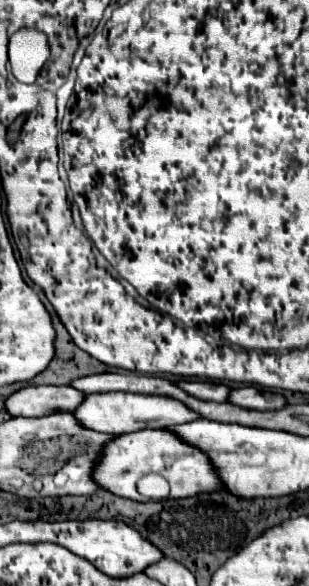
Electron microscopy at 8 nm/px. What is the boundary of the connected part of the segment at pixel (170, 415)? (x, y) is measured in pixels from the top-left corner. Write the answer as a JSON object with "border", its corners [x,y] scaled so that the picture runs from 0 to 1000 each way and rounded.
{"border":[[[401,669],[285,672],[259,686],[259,693],[233,703],[233,710],[265,730],[337,741],[414,741],[472,730],[531,730],[531,727],[634,717],[634,706],[621,706],[621,700],[602,700],[602,693],[583,693],[583,686],[557,679],[453,676],[453,672],[401,672]]]}

